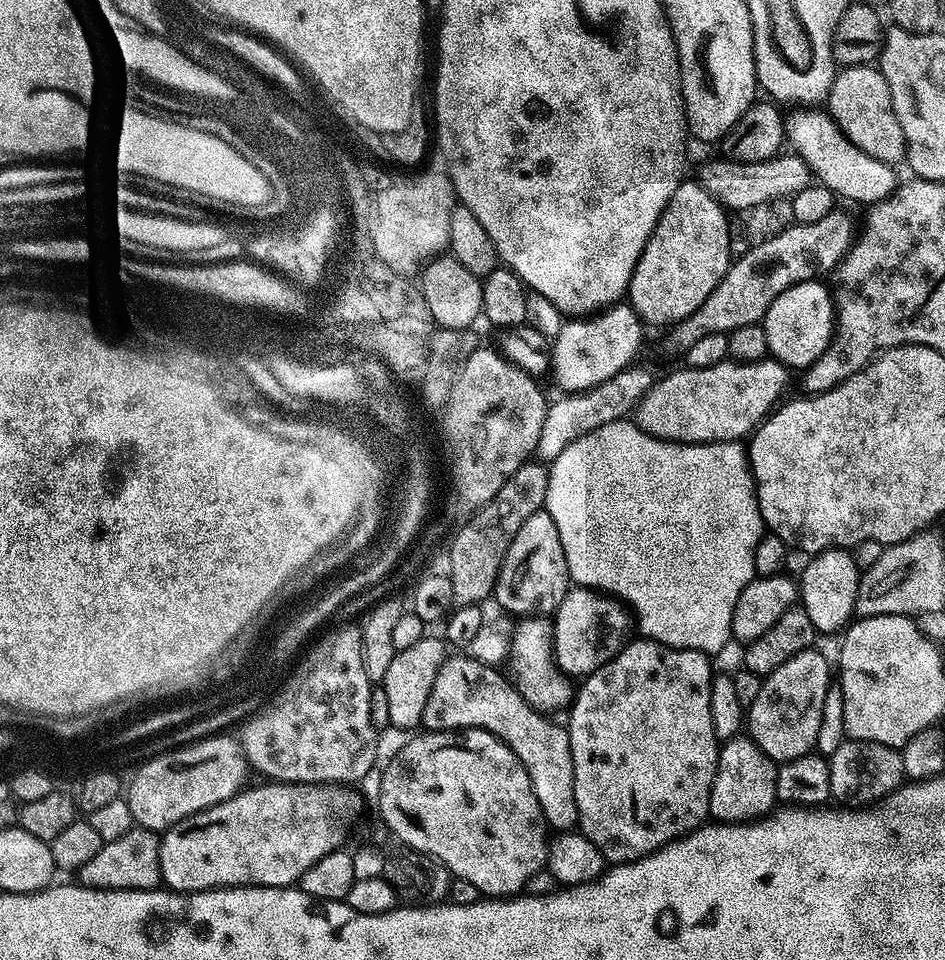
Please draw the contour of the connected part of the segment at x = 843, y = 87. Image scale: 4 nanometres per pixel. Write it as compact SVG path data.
M854 64L841 67L839 71L831 77L832 85L826 97L827 115L835 120L858 150L870 154L870 158L878 158L883 164L899 165L899 160L901 163L906 156L904 135L898 114L894 114L890 86L879 67Z

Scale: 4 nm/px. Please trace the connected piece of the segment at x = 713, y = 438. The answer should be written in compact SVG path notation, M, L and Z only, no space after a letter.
M729 358L722 361L718 366L706 366L705 368L680 366L677 372L672 372L669 376L662 377L661 380L659 377L649 391L641 397L639 403L634 408L634 422L646 434L657 436L659 440L674 440L677 444L723 444L725 442L740 442L777 407L778 401L781 399L779 396L783 394L784 387L788 384L788 376L790 376L789 369L785 368L779 360L773 360L771 358L765 358L758 362L750 362L749 364L742 364Z

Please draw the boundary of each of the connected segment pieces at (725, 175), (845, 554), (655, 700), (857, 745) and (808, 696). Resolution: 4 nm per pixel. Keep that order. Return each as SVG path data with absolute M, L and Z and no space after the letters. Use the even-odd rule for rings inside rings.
M781 154L773 160L758 162L757 164L739 164L733 160L717 158L708 160L700 168L698 183L723 204L725 209L742 213L750 207L758 207L761 204L775 202L779 196L791 198L798 190L802 190L807 184L813 183L814 177L809 172L806 162L801 156L795 154Z
M828 548L825 552L815 553L812 560L798 576L798 600L810 614L817 633L836 632L847 629L856 611L856 598L862 570L854 566L851 551L842 548Z
M636 638L625 644L622 651L610 662L600 665L598 670L583 677L581 684L584 685L581 688L579 685L575 693L570 711L567 713L569 716L568 720L566 719L566 727L574 758L574 802L578 802L578 831L586 838L590 838L590 842L594 842L598 850L602 850L605 861L609 865L625 864L657 852L671 840L677 840L680 836L693 832L709 819L710 790L714 782L716 763L720 757L720 744L715 736L714 720L711 718L710 692L714 669L708 660L711 659L706 652L671 648L665 644L659 644L657 640Z
M844 739L842 746L827 757L830 766L832 796L840 802L851 802L856 806L871 806L889 796L895 788L905 783L902 751L878 742Z
M815 647L794 654L782 662L778 670L763 677L758 698L747 705L746 732L770 759L777 762L802 758L813 751L818 738L818 725L822 723L822 706L826 706L826 690L834 683L834 668Z

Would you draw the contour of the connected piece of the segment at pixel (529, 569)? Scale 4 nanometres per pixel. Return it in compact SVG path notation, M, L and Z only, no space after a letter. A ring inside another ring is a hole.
M547 510L531 514L521 529L515 534L510 548L506 550L500 573L497 576L494 600L497 600L508 612L513 612L516 618L528 618L533 614L555 613L557 606L566 598L570 587L570 577L566 566L566 554L562 550L562 538L558 538L558 526L554 526L554 518L550 518Z

